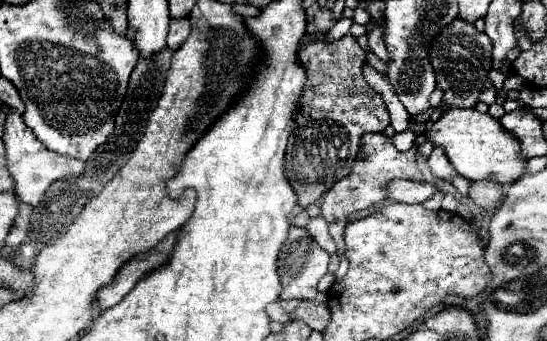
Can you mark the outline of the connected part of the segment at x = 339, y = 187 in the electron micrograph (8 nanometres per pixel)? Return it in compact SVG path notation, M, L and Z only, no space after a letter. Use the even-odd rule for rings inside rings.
M371 132L371 134L365 134L361 138L361 150L359 150L359 156L357 156L357 162L351 170L349 176L345 176L343 180L339 180L325 196L323 196L323 204L321 204L321 216L329 222L329 232L337 244L337 254L343 254L345 252L345 246L343 246L343 230L345 226L349 224L349 216L363 210L363 208L369 208L371 204L377 204L377 202L383 202L387 198L387 184L395 178L407 178L407 180L423 180L423 174L421 170L417 168L417 150L411 148L407 152L399 152L391 138L387 138L385 134L381 132Z

